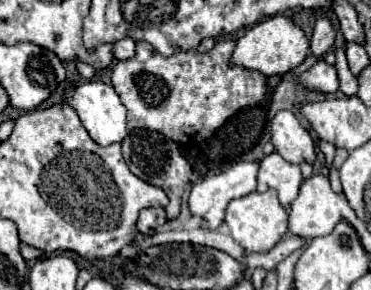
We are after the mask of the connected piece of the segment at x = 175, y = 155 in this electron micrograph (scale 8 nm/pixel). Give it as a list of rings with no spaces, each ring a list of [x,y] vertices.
[[[134,129],[122,141],[122,155],[124,155],[130,171],[136,177],[140,177],[140,179],[144,179],[144,181],[166,191],[166,195],[170,199],[170,203],[166,207],[166,217],[176,219],[180,215],[182,193],[184,193],[186,185],[190,183],[190,175],[192,175],[192,167],[184,159],[184,155],[180,153],[178,143],[166,139],[166,137],[162,137],[162,133],[154,133],[150,129]]]

